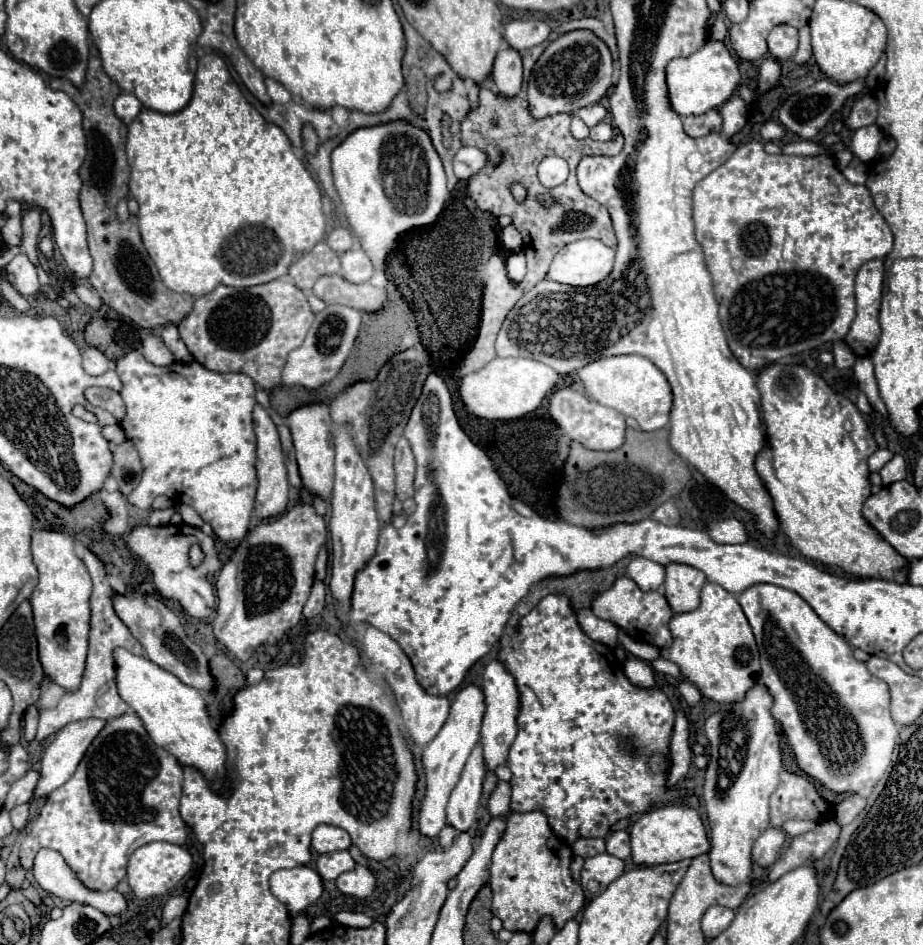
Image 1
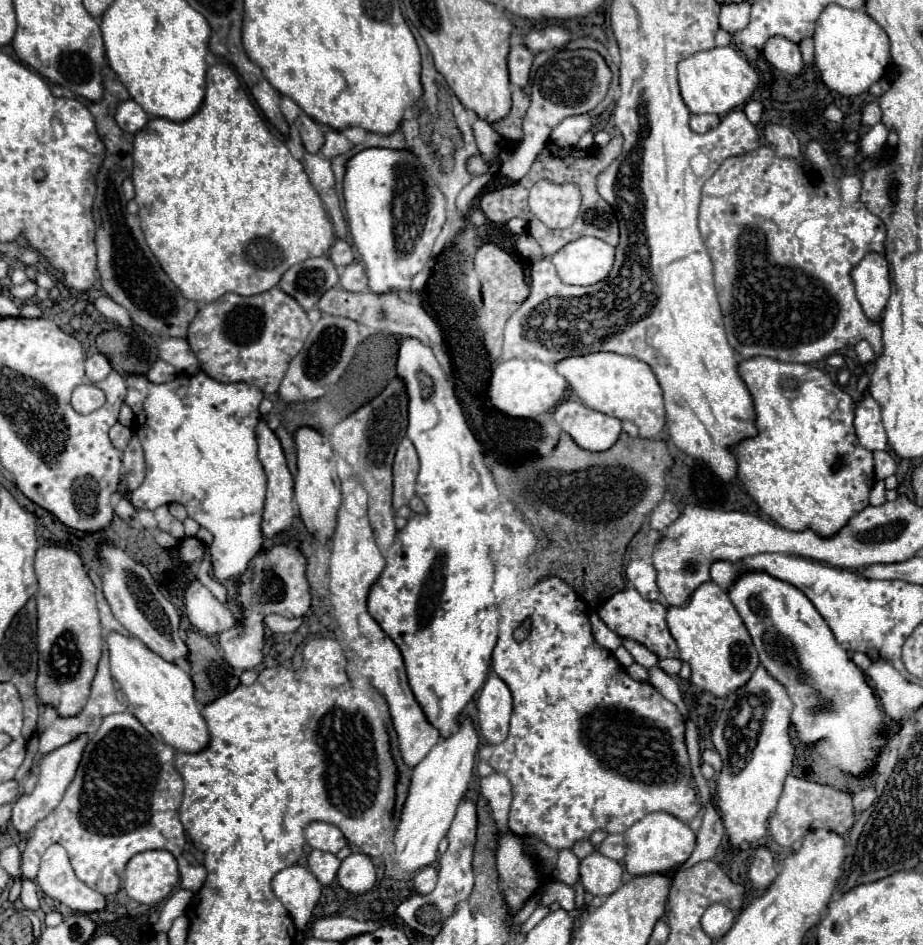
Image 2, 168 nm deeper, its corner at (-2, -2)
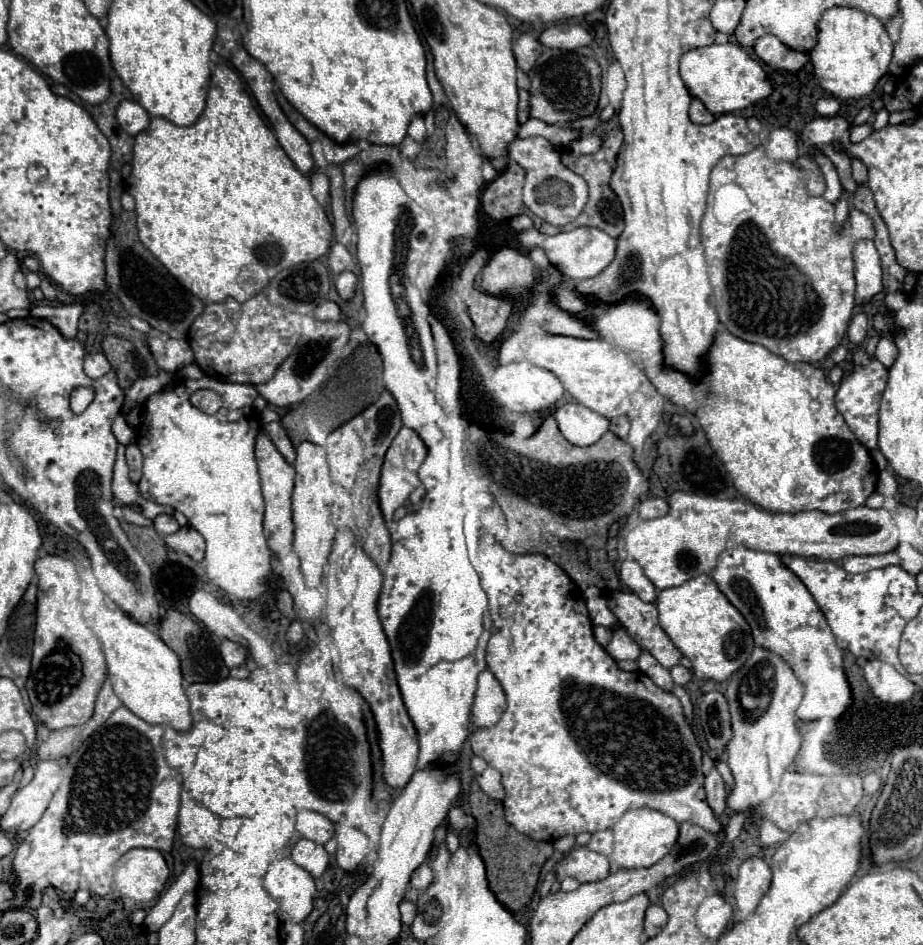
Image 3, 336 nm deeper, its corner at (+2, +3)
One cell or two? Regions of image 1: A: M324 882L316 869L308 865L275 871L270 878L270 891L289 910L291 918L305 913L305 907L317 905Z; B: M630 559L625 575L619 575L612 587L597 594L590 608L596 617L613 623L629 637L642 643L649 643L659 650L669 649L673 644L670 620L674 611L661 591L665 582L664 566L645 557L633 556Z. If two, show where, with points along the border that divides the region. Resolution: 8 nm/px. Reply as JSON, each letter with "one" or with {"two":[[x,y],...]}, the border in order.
{"A":"one","B":{"two":[[625,575],[642,590],[660,591]]}}

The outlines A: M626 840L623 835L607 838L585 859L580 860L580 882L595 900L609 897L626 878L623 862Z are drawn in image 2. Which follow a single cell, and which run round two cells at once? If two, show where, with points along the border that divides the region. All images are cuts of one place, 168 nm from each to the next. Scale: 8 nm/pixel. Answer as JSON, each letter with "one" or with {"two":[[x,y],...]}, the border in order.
{"A":{"two":[[596,851],[609,857],[622,863]]}}

